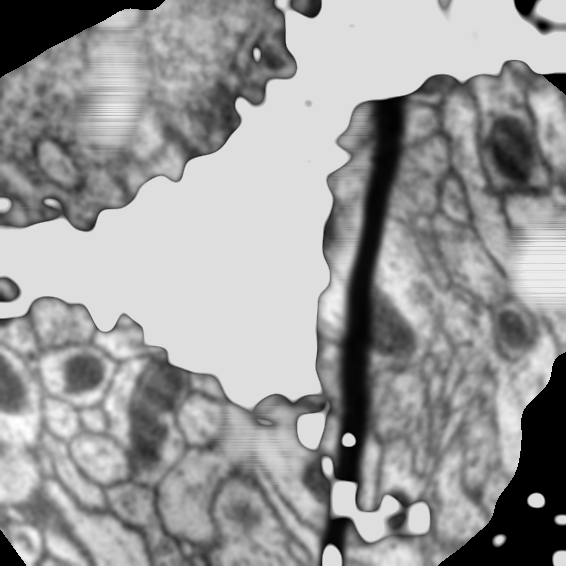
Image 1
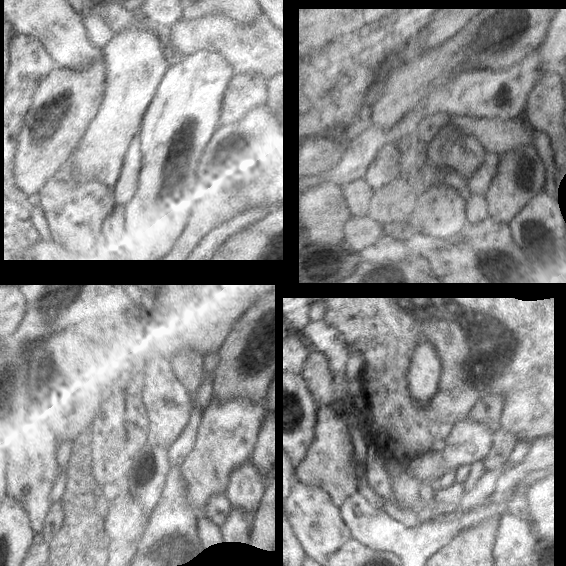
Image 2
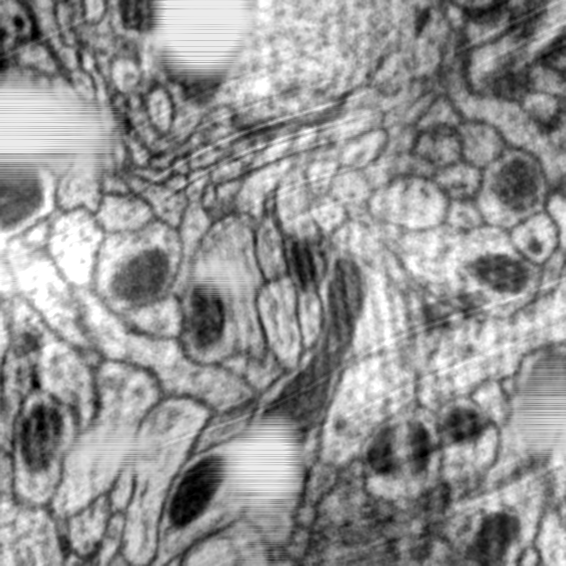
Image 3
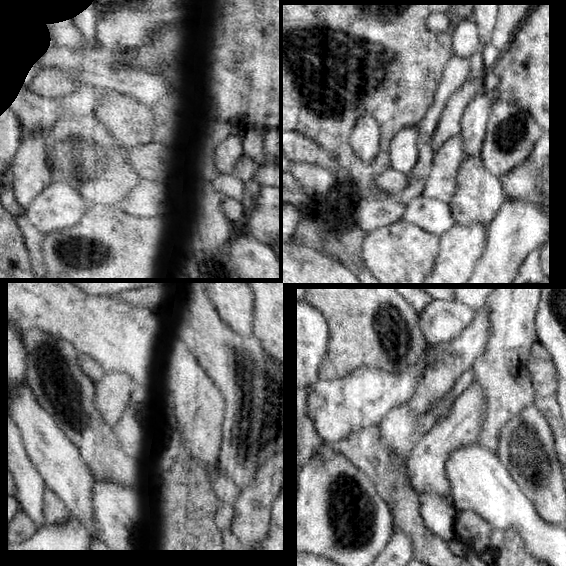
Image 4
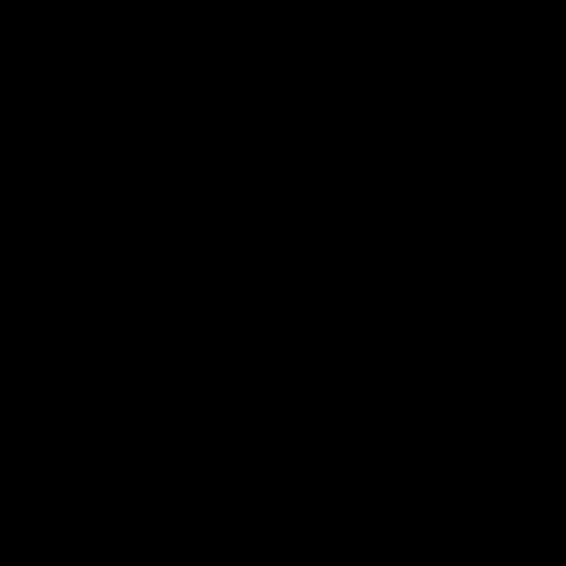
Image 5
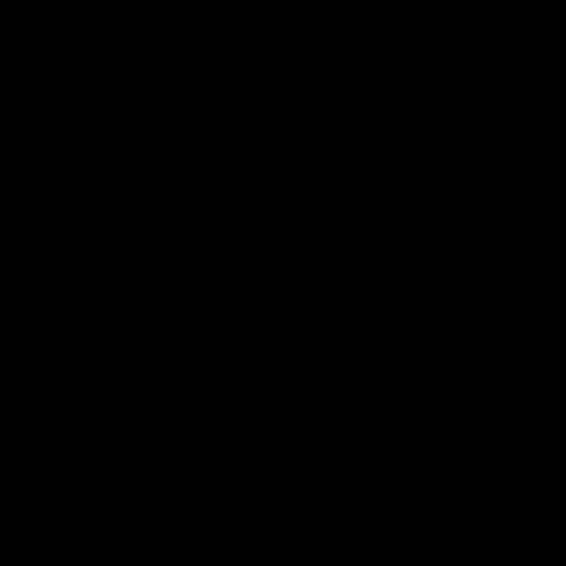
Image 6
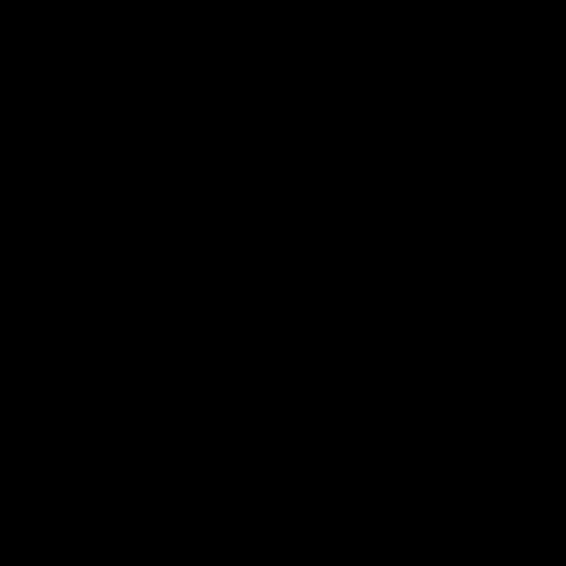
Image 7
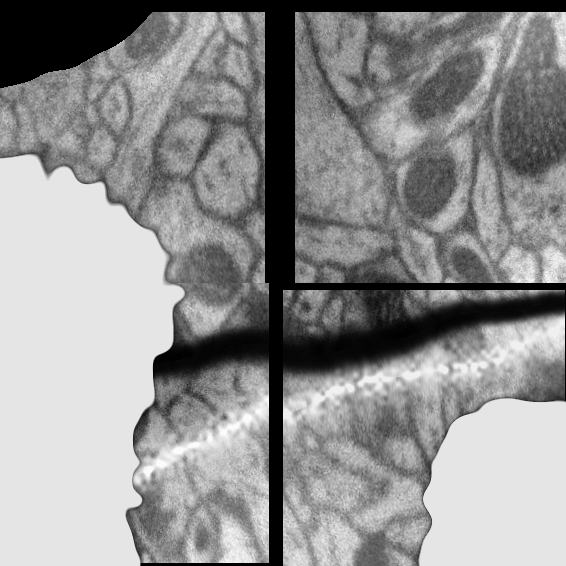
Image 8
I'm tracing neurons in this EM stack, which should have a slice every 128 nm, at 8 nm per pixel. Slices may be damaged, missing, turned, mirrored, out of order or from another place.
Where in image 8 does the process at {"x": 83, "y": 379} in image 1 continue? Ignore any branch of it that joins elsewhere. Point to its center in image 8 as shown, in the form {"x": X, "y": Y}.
{"x": 346, "y": 247}

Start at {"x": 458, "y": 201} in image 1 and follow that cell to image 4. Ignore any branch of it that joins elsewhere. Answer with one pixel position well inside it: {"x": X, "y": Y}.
{"x": 110, "y": 393}

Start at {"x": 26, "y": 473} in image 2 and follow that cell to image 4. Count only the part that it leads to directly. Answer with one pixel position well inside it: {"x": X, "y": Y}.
{"x": 253, "y": 520}

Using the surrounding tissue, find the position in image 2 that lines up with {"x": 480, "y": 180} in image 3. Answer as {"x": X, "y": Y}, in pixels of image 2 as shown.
{"x": 483, "y": 167}

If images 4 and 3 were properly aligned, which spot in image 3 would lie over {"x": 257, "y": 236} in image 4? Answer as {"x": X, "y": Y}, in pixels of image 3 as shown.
{"x": 259, "y": 234}

